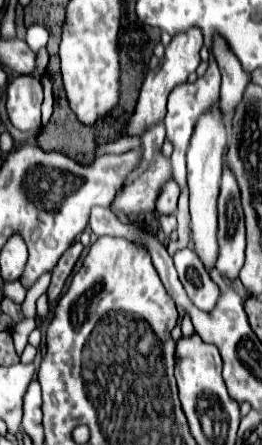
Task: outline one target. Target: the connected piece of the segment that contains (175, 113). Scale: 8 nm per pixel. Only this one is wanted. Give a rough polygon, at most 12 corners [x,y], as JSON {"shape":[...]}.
{"shape":[[220,71],[174,87],[164,117],[172,171],[186,185],[196,119],[216,103]]}

